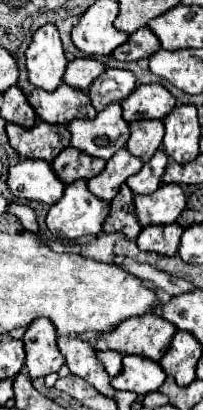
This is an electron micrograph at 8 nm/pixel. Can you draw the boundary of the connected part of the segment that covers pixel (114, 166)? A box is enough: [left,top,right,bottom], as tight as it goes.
[87,149,143,201]

